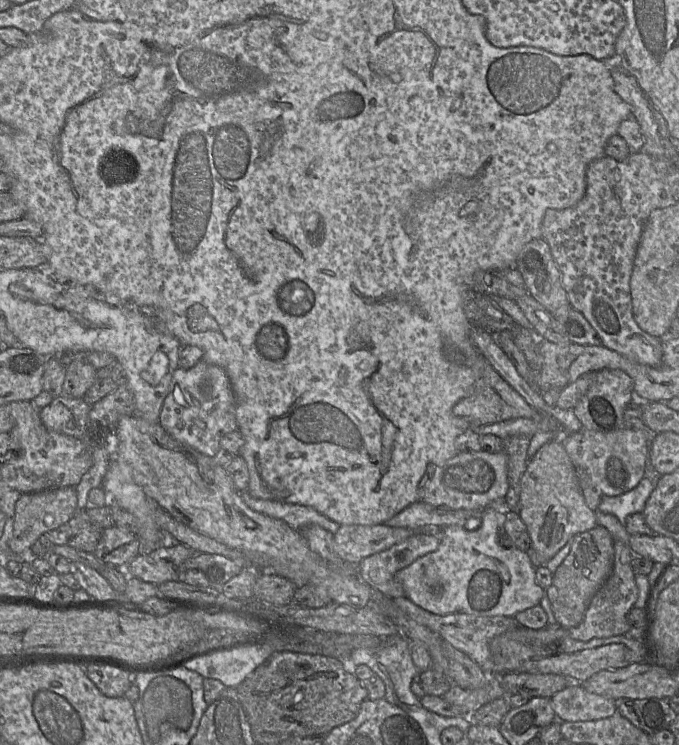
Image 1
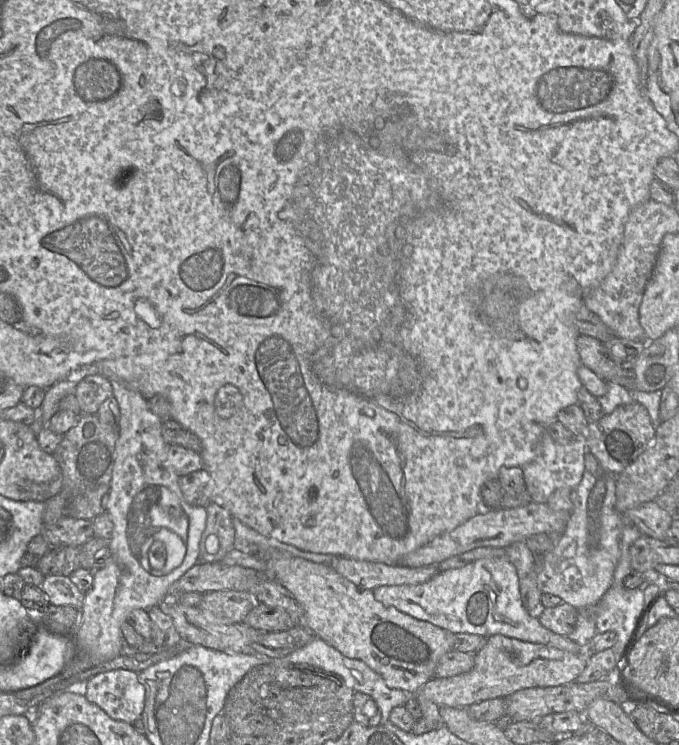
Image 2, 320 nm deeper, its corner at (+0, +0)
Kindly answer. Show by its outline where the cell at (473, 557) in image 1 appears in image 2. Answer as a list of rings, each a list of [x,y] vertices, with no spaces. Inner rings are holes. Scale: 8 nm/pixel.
[[[507,557],[483,558],[460,568],[440,571],[430,580],[417,585],[382,585],[373,589],[374,598],[385,606],[393,606],[399,611],[418,620],[429,622],[451,633],[468,633],[488,638],[503,635],[525,642],[555,647],[576,655],[590,653],[567,636],[556,634],[543,627],[538,618],[533,617],[523,607],[520,597],[520,579],[516,568]]]

